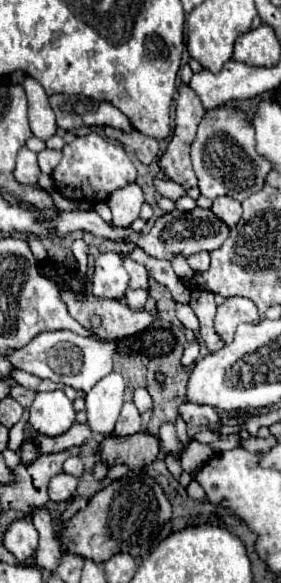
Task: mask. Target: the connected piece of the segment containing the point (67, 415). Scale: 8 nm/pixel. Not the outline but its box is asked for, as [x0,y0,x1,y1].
[29,390,75,436]

